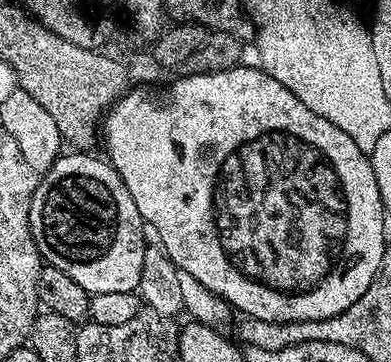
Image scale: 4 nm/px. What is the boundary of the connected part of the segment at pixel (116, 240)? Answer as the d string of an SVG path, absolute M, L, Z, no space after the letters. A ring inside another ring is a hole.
M70 150L58 157L57 162L39 179L30 207L30 229L38 252L49 267L64 270L68 278L80 282L91 294L120 294L133 292L144 270L144 254L148 247L147 229L128 186L120 174L105 159L97 160L86 150Z

